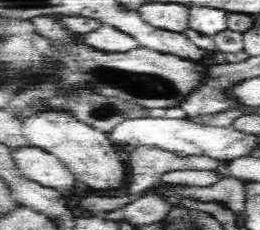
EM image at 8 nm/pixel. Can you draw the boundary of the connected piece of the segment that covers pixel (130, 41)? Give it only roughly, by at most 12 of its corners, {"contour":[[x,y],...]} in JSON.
{"contour":[[107,25],[86,33],[84,45],[105,54],[139,48],[131,35]]}

